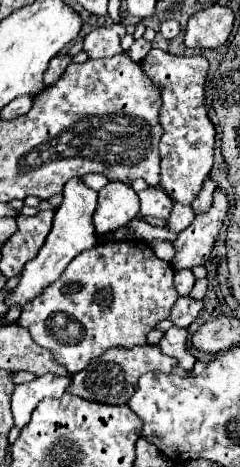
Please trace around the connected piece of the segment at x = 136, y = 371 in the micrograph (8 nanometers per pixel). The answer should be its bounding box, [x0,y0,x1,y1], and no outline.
[70,345,178,405]

